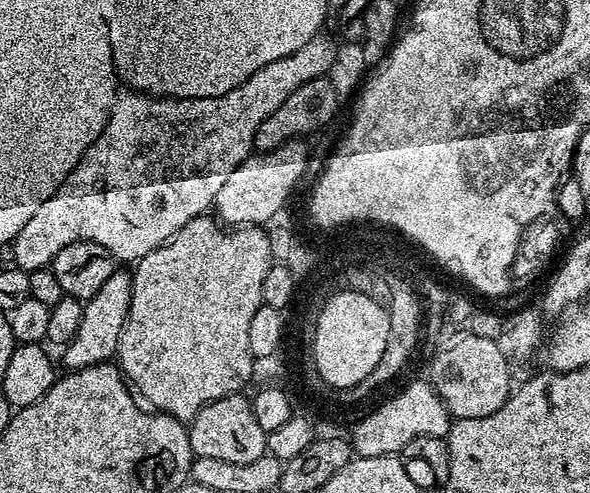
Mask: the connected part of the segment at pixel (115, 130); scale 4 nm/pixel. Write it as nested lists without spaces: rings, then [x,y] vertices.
[[[246,80],[240,86],[242,90],[232,88],[231,92],[210,98],[180,99],[151,96],[141,92],[119,93],[115,97],[108,120],[104,124],[98,139],[86,149],[84,156],[76,164],[76,168],[66,177],[66,183],[51,198],[36,208],[35,215],[28,220],[27,224],[24,224],[24,227],[18,233],[20,260],[17,261],[16,266],[28,273],[45,269],[53,263],[56,252],[60,252],[60,248],[68,248],[68,244],[76,244],[77,242],[100,244],[100,248],[107,250],[119,263],[130,262],[129,264],[134,264],[137,263],[139,258],[148,256],[148,252],[162,246],[190,220],[207,213],[219,194],[221,185],[228,180],[232,172],[239,167],[239,164],[250,156],[254,147],[255,132],[257,132],[260,124],[268,118],[266,110],[250,110],[250,82]]]

